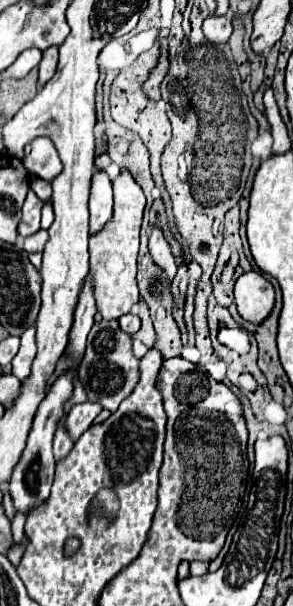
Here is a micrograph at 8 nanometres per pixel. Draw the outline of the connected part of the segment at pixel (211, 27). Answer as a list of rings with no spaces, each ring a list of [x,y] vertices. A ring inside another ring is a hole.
[[[210,16],[204,20],[202,30],[208,42],[222,44],[222,42],[228,42],[232,34],[232,22],[226,16]]]

